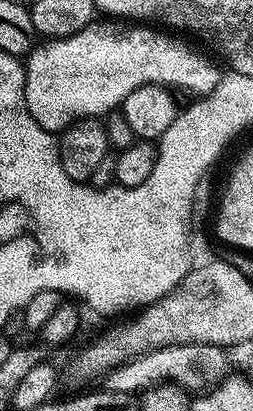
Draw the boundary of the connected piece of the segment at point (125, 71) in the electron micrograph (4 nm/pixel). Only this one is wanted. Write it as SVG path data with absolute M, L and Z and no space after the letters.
M96 21L73 37L44 42L25 59L27 85L23 92L27 97L27 108L47 131L59 133L78 120L103 117L109 111L122 108L125 97L142 87L188 91L191 97L208 95L219 83L221 71L215 68L216 60L210 54L202 55L186 41L178 34L139 21Z

